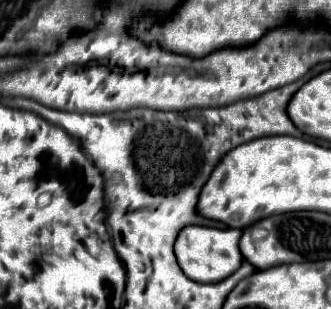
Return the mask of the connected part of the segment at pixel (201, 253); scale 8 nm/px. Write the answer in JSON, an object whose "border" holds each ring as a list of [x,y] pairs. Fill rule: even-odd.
{"border":[[[206,226],[182,228],[174,244],[174,252],[182,272],[196,282],[220,282],[228,278],[242,264],[242,254],[238,250],[240,234],[242,234],[240,230],[232,230],[232,228],[226,228],[226,230],[206,228]]]}

